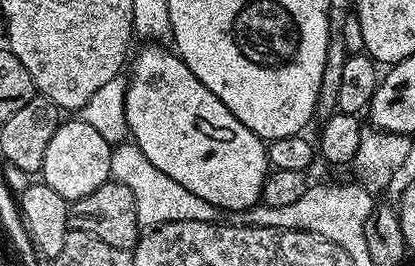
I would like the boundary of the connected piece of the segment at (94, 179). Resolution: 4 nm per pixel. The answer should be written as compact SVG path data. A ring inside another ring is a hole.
M74 120L62 121L58 125L55 136L51 136L51 144L47 144L47 156L43 156L43 164L39 171L44 185L49 186L57 195L66 200L76 200L95 192L105 182L110 181L111 158L114 147L91 124Z

